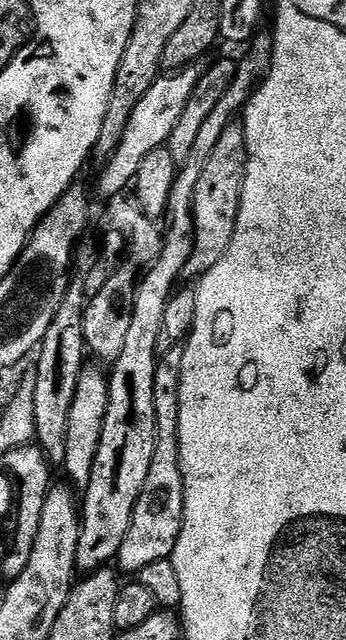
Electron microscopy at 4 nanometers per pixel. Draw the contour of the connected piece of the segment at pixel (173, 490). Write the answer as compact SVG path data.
M183 345L175 346L172 351L159 359L156 367L154 460L150 460L150 476L146 476L142 496L138 496L138 504L134 504L134 520L130 520L130 532L126 532L126 540L122 540L122 548L116 557L119 569L125 575L128 573L128 576L139 575L142 568L147 568L158 560L171 559L174 548L178 544L178 536L182 532L184 481L180 467L178 416L180 415L180 373L183 355Z

